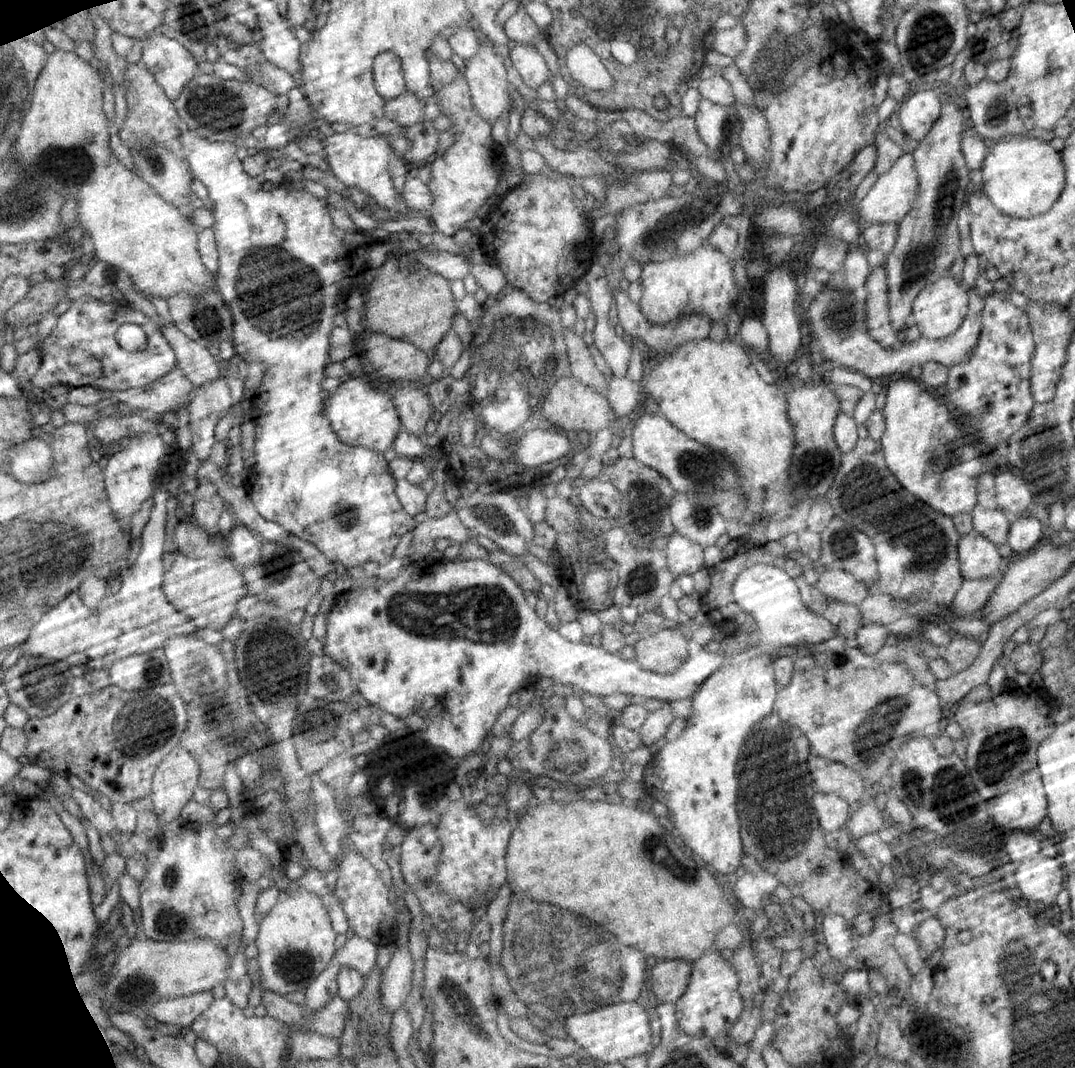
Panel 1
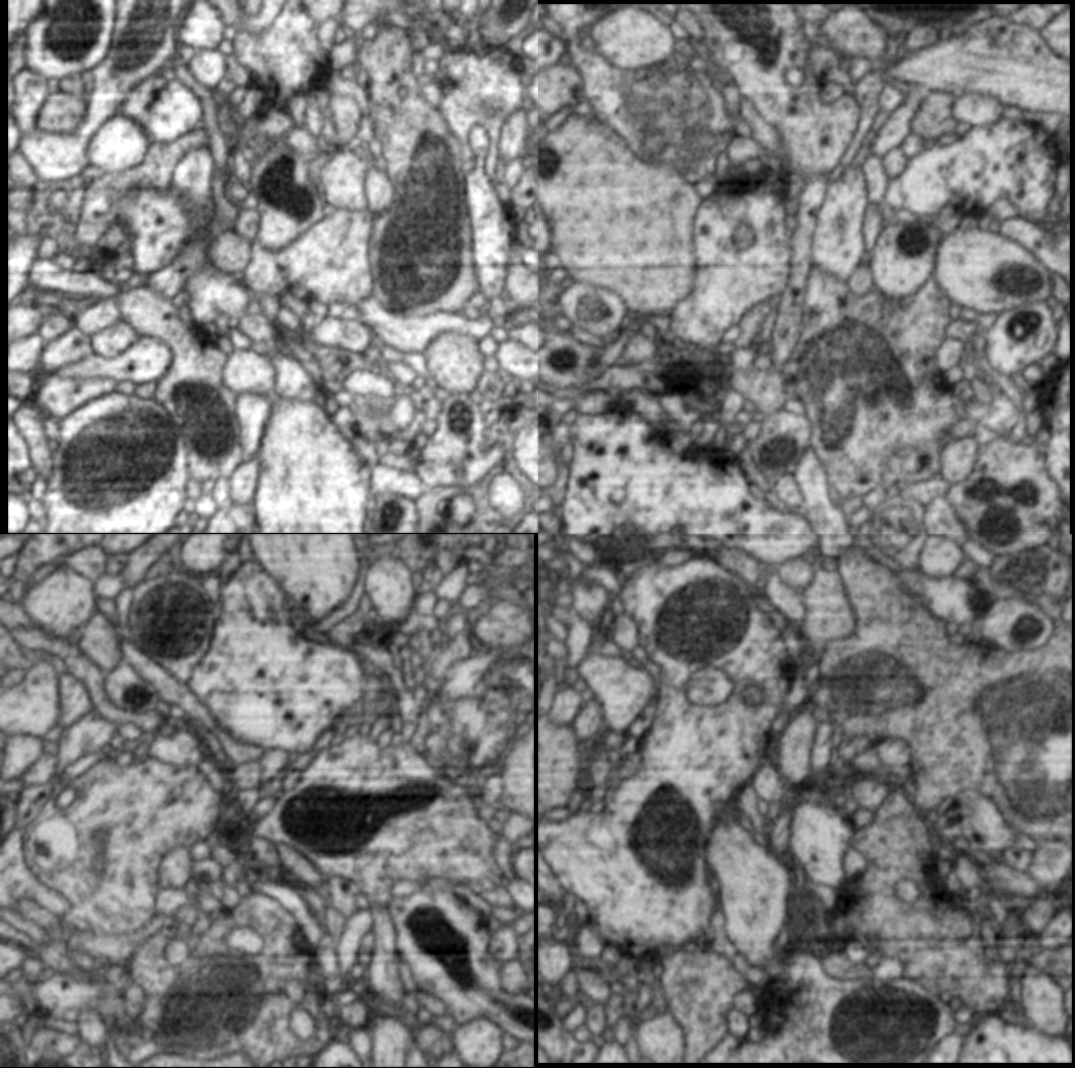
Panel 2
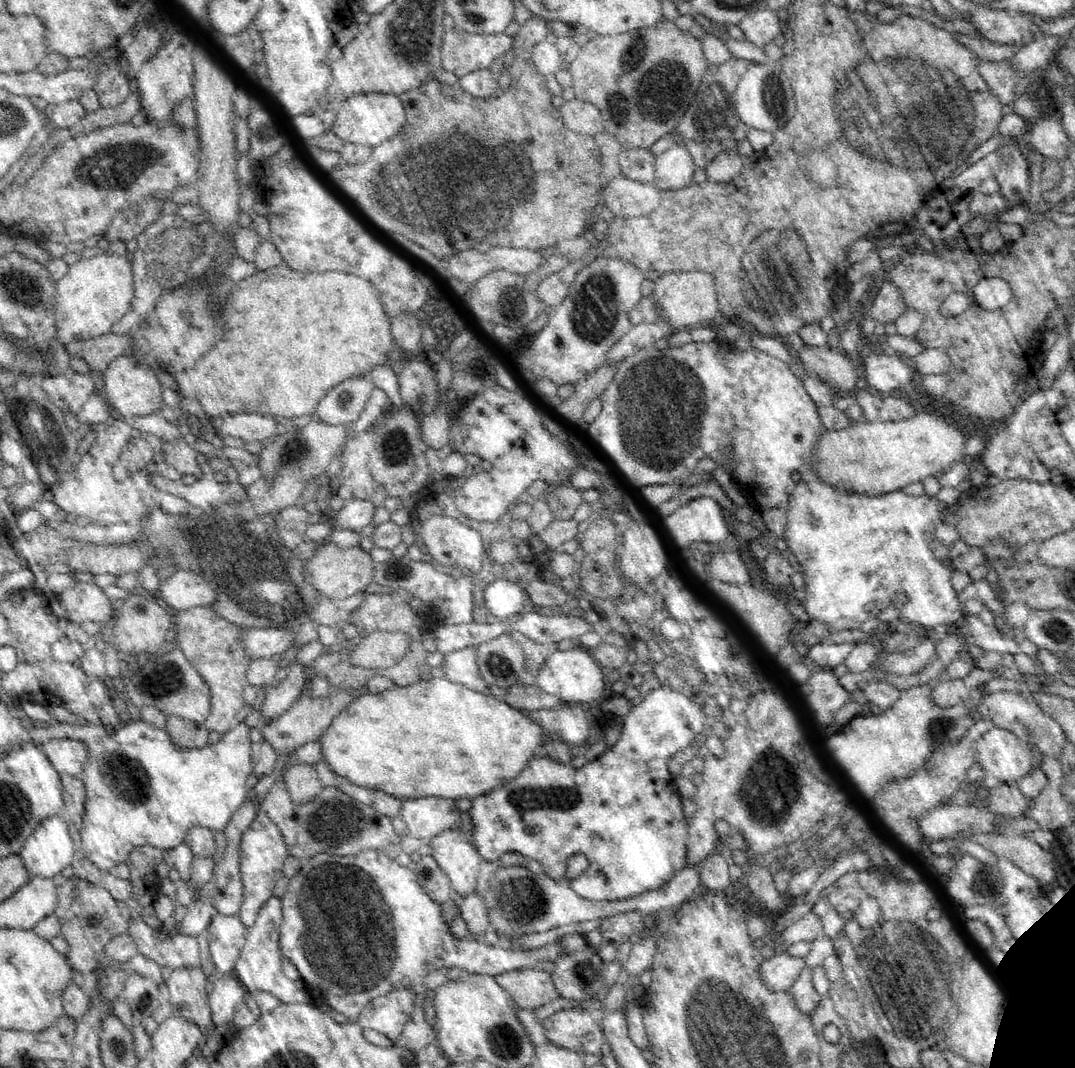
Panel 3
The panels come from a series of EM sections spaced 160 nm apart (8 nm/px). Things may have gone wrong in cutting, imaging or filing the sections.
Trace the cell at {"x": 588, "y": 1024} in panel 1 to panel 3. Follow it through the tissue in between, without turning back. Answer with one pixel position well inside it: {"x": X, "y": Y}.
{"x": 95, "y": 293}

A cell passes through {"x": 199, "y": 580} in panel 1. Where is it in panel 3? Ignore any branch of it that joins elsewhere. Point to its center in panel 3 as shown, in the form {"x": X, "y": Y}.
{"x": 689, "y": 298}

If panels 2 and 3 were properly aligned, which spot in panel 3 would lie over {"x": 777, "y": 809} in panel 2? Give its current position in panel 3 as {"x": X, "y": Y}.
{"x": 869, "y": 392}

